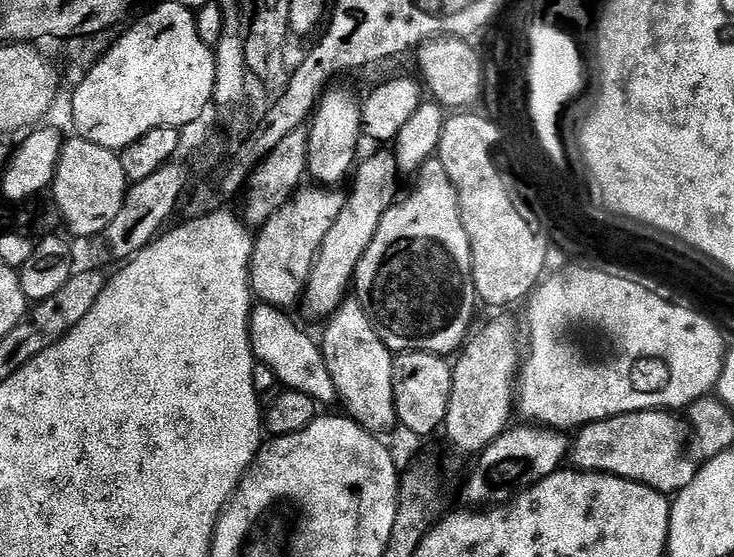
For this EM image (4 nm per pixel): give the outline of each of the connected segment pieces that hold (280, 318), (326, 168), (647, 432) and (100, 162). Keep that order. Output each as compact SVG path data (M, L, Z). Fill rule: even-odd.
M257 303L248 319L248 333L252 343L252 355L259 363L265 364L273 372L275 379L289 392L306 395L317 405L336 404L336 387L326 370L324 354L316 344L291 320L289 313L281 308L271 308L268 304Z
M328 96L316 105L308 128L308 168L307 175L320 186L340 186L349 179L357 163L356 147L362 141L360 104L348 96Z
M669 411L628 412L596 423L584 425L571 439L568 462L573 469L618 476L638 481L648 488L670 496L689 485L695 476L695 465L675 464L679 458L680 432Z
M79 138L65 139L60 149L56 177L50 185L54 206L60 212L65 229L72 231L73 237L96 237L106 230L110 222L122 210L130 181L122 170L119 155L113 149L103 148L89 140Z

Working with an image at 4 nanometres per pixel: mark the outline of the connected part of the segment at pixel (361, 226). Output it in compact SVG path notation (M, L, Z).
M393 151L376 152L355 167L352 176L352 190L347 193L343 208L338 218L334 218L334 226L330 226L330 234L320 247L316 256L316 264L308 279L306 304L309 304L323 318L331 317L332 313L345 301L347 288L355 277L358 262L369 249L382 214L392 206L396 193L396 184L400 178L396 155Z

